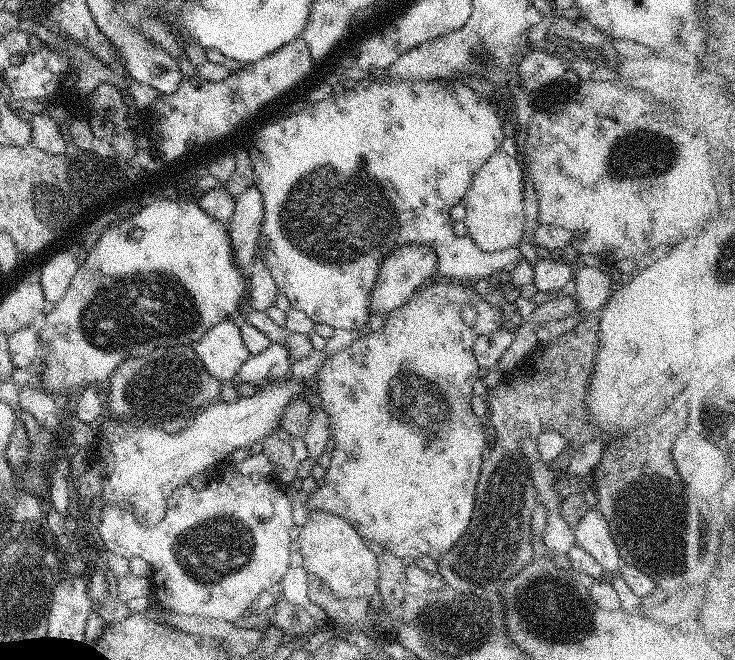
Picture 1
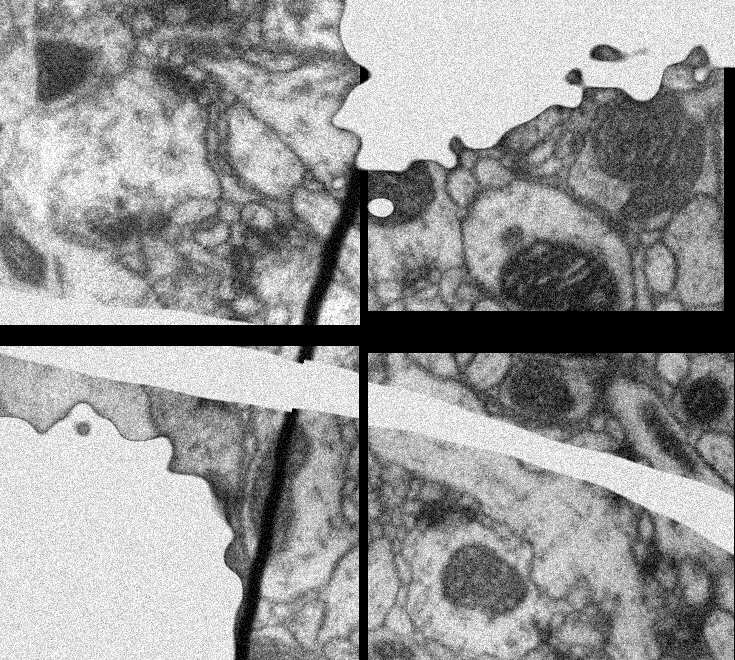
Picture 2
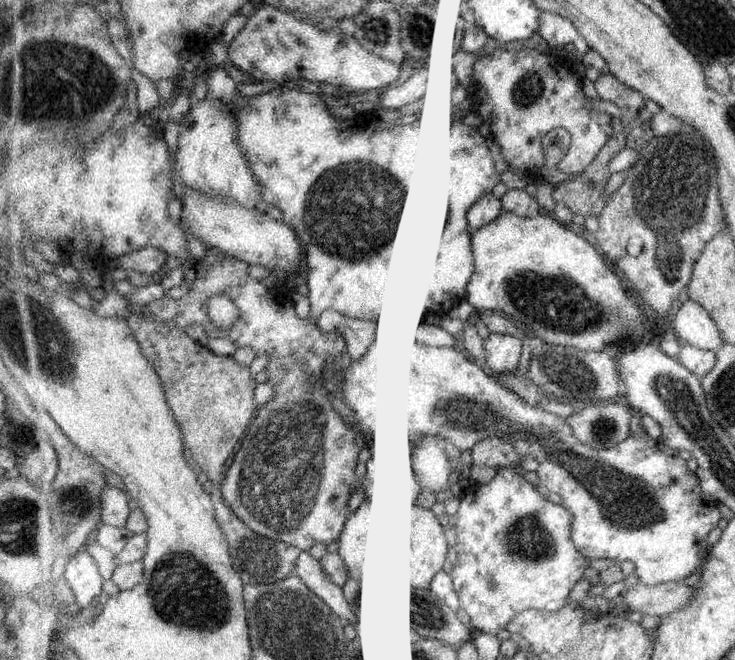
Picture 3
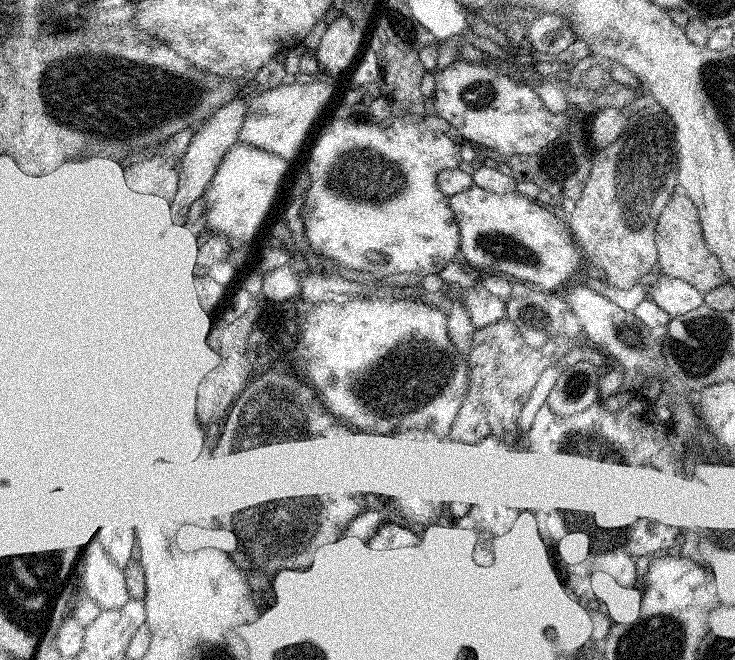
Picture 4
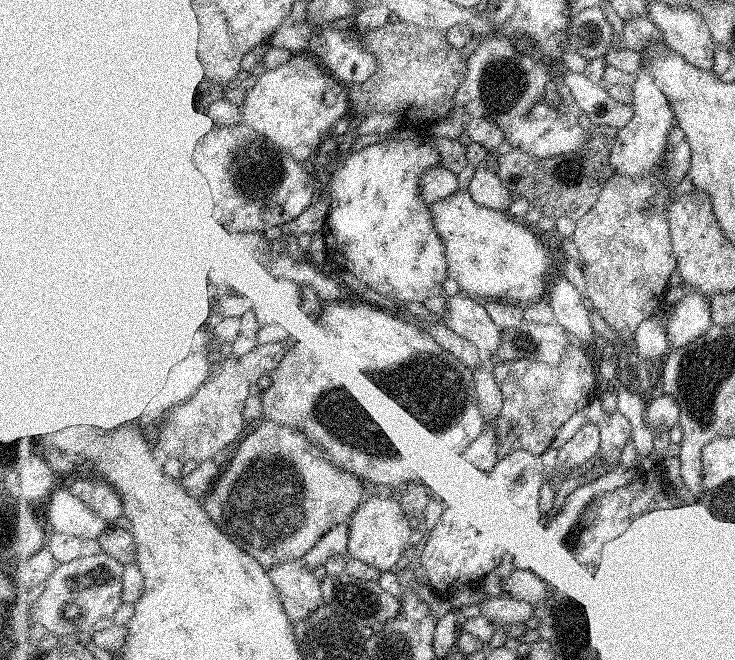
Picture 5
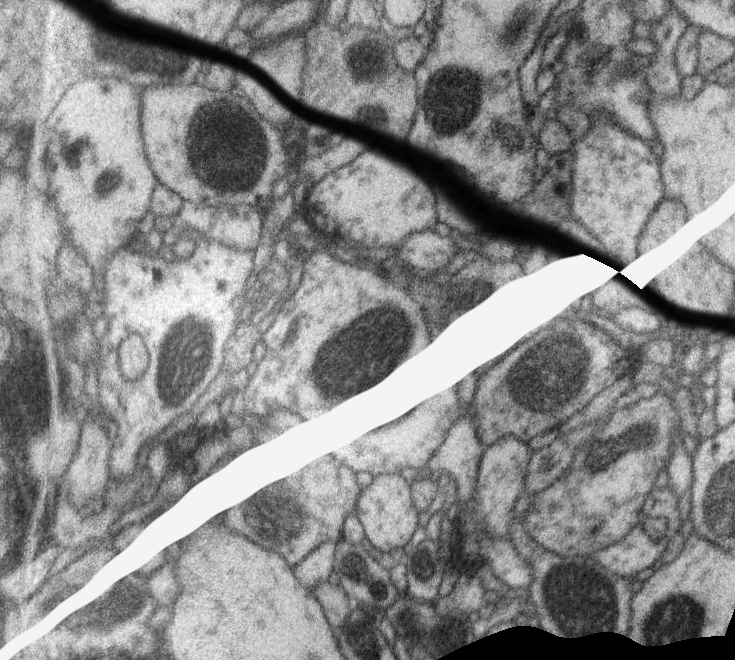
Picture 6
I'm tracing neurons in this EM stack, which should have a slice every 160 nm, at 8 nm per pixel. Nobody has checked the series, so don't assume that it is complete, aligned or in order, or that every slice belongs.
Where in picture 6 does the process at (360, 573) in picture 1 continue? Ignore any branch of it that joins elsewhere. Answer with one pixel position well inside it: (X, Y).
(386, 508)

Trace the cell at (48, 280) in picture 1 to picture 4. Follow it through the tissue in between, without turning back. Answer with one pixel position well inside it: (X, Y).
(677, 297)

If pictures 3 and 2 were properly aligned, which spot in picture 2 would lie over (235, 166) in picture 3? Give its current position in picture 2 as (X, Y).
(277, 134)

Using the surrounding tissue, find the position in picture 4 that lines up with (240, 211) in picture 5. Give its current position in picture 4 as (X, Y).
(237, 217)

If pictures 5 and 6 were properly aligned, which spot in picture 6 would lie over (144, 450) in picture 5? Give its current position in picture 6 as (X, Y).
(161, 412)

